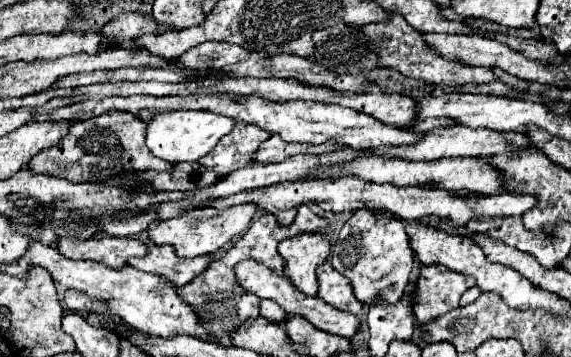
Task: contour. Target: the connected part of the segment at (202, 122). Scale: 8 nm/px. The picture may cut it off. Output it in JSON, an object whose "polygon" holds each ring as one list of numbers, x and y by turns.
{"polygon":[[166,110,158,112,148,124,146,144,162,160,168,162,196,162,206,156,222,136,236,126,234,118,226,118,208,110]]}

